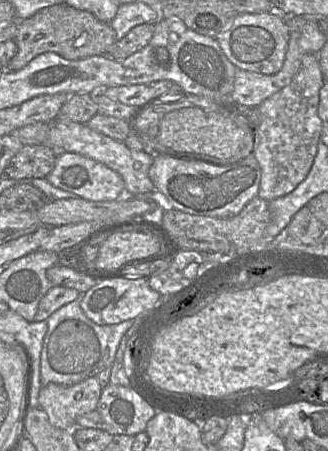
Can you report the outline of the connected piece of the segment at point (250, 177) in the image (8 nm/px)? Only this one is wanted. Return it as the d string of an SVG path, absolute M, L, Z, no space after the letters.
M156 154L149 169L157 196L157 206L174 208L188 214L209 217L237 215L252 199L258 196L261 168L254 155L230 165L217 165L185 161Z

